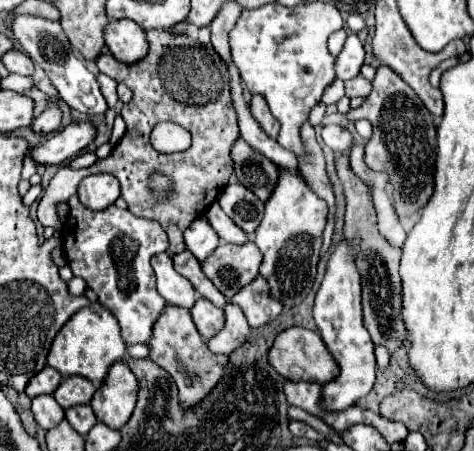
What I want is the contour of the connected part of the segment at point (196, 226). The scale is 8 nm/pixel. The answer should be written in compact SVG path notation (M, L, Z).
M199 216L189 224L189 228L185 232L185 244L187 244L187 250L191 250L191 254L199 262L203 262L219 246L219 236L207 224L207 220L203 216Z

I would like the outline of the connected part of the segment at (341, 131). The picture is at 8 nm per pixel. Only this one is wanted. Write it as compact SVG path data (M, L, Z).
M335 124L323 126L321 136L323 136L323 142L325 142L335 154L347 154L347 152L351 150L351 146L353 146L353 136L351 136L351 132L345 130L345 128L341 128L341 126L335 126Z

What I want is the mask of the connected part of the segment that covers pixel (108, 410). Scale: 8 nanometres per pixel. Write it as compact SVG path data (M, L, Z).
M117 362L111 366L105 382L95 392L91 408L99 422L119 430L123 424L127 424L129 416L133 414L135 400L137 400L135 374L131 374L125 362Z

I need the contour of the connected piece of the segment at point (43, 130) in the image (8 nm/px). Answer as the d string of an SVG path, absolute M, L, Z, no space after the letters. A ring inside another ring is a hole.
M49 102L45 112L41 116L35 118L33 128L39 134L49 134L55 132L61 126L61 110L59 110L59 102Z

